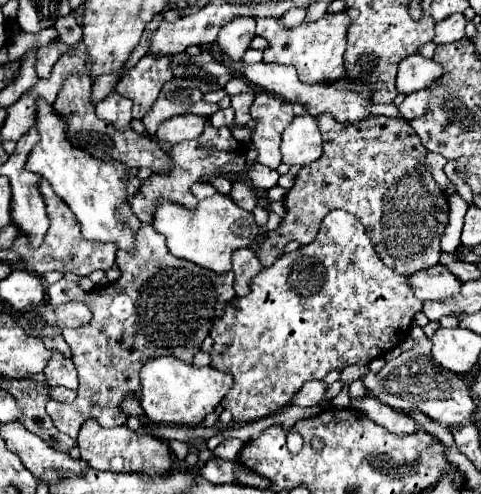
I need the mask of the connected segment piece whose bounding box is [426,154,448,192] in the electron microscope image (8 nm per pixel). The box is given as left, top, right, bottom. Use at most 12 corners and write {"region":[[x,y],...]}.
{"region":[[428,154],[426,164],[446,192],[446,158]]}

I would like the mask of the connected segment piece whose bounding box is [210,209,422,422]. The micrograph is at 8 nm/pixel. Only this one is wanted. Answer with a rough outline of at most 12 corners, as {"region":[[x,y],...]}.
{"region":[[356,216],[210,330],[236,420],[404,342],[422,310]]}

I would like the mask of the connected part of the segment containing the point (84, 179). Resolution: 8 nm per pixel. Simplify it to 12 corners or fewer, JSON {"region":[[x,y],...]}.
{"region":[[38,102],[40,142],[26,168],[68,204],[86,240],[136,252],[118,218],[130,202],[128,166],[64,140]]}

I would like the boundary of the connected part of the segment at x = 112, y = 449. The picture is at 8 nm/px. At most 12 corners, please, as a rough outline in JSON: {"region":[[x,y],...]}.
{"region":[[86,420],[82,460],[94,470],[166,476],[168,444]]}

